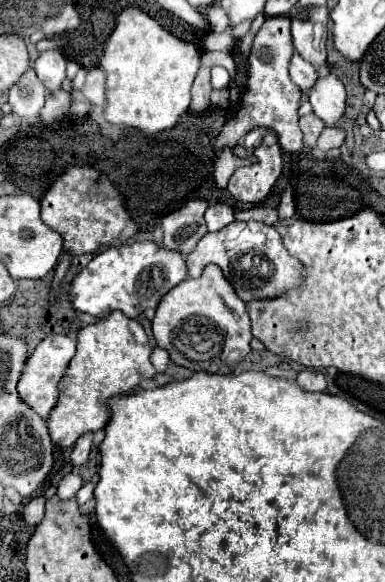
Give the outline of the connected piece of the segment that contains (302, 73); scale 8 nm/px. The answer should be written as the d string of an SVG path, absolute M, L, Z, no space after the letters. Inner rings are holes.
M294 51L294 57L292 57L292 61L290 61L290 77L292 77L292 81L294 81L302 91L306 91L306 89L310 89L310 87L314 85L314 81L318 79L318 73L316 73L316 69L314 69L308 61L304 61L304 59L300 57L298 51Z

